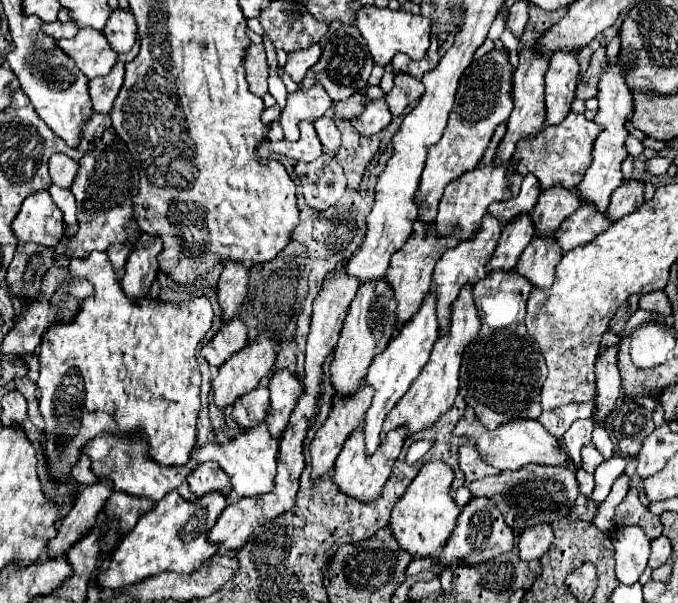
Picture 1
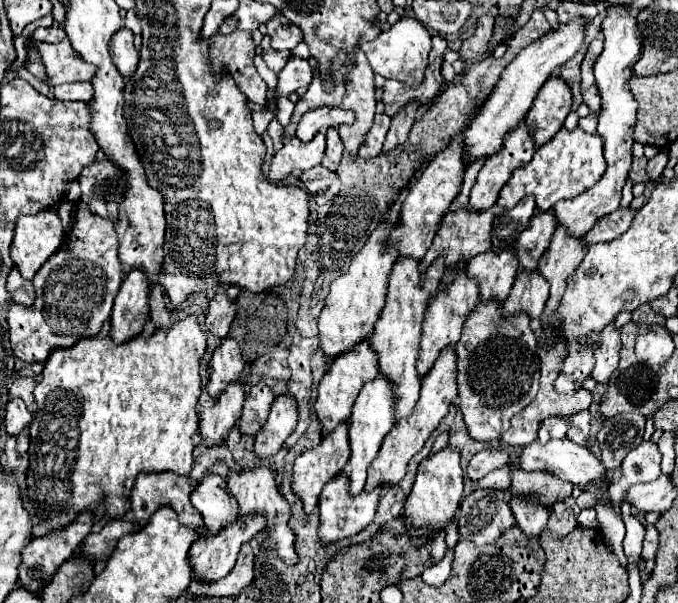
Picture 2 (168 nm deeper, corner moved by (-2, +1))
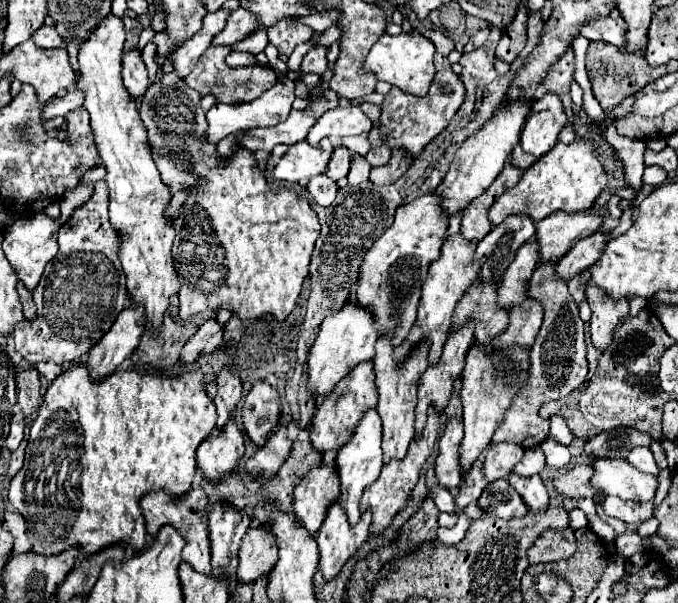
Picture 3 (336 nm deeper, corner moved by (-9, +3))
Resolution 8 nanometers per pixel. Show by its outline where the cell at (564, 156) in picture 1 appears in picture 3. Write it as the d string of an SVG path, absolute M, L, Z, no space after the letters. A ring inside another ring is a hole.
M576 138L570 144L558 142L550 152L546 152L538 162L534 162L522 180L506 190L498 202L490 208L488 218L492 224L500 224L506 216L526 212L536 222L550 216L552 212L564 210L564 212L578 212L592 206L592 202L598 198L602 188L606 186L606 170L600 162L598 146L594 140Z

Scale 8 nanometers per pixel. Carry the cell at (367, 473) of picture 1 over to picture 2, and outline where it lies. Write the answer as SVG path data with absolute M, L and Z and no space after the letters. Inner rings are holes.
M341 474L341 476L333 478L333 482L329 482L319 496L319 542L323 546L329 546L333 542L339 542L343 538L355 536L361 530L365 530L375 518L375 510L379 506L379 496L381 496L381 490L373 490L373 492L361 492L359 496L353 498L353 496L349 496L347 476Z

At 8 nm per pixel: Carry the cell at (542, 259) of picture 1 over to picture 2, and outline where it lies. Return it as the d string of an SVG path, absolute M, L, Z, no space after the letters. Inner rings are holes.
M521 270L511 288L509 298L503 304L503 318L507 318L507 314L513 316L525 312L531 320L535 320L541 316L547 298L549 298L549 286L547 282L543 282L541 274Z

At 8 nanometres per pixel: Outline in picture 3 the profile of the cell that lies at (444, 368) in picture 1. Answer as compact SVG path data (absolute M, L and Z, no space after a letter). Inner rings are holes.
M434 406L428 408L428 410L430 410L430 412L428 412L428 422L426 422L422 434L420 434L416 440L412 440L412 444L410 444L410 448L408 448L408 454L406 454L402 460L390 460L388 464L384 464L380 478L378 478L374 484L370 484L370 486L364 490L364 494L362 494L362 502L360 502L360 504L362 504L362 512L364 512L366 508L372 510L372 528L370 528L372 534L378 534L380 530L384 530L384 528L390 524L392 516L404 508L406 498L410 496L410 492L412 492L412 488L414 488L414 484L416 484L416 480L418 480L418 472L420 472L422 464L426 462L426 458L428 458L428 456L432 454L432 450L434 450L434 442L436 442L436 438L438 438L440 426L442 426L442 424L440 424L440 422L442 422L442 412L434 410Z

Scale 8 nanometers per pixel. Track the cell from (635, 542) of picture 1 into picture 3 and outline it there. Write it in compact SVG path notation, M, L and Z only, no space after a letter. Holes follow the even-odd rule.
M648 446L632 448L630 454L628 454L628 462L634 468L638 468L642 472L648 472L648 474L654 474L654 476L658 476L658 472L660 472L660 468L658 468L658 464L656 464L656 460L652 456L652 450Z

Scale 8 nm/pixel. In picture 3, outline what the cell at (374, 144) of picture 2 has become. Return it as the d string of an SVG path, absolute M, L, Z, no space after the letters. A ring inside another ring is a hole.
M380 144L380 146L374 146L374 148L370 148L370 152L366 154L366 158L368 158L368 162L372 164L372 166L382 166L382 164L386 164L388 160L390 160L390 146L388 144Z

